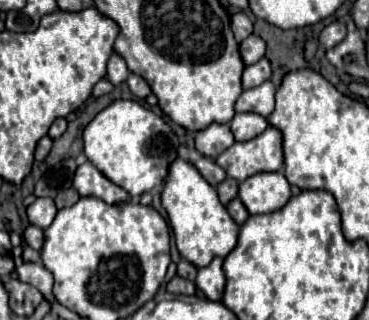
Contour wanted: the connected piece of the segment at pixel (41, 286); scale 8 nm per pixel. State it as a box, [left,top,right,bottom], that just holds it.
[16,262,54,302]

